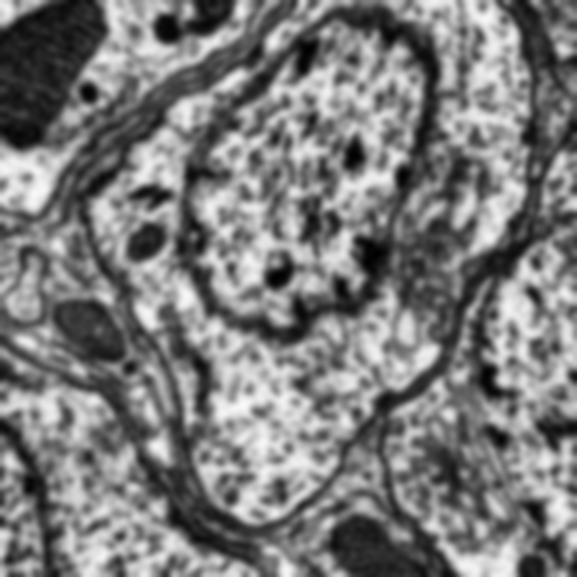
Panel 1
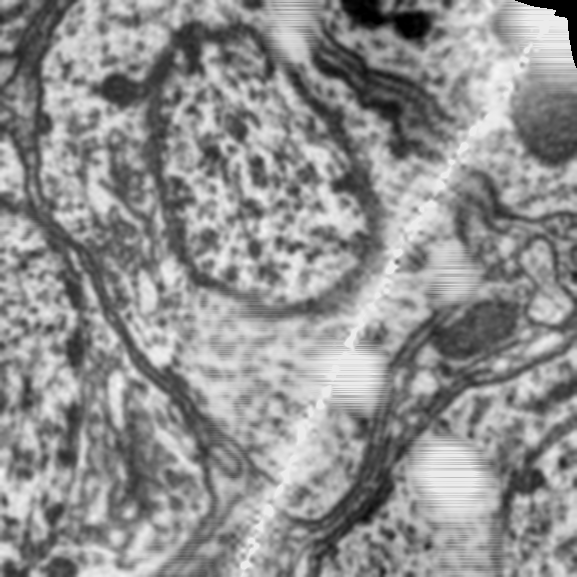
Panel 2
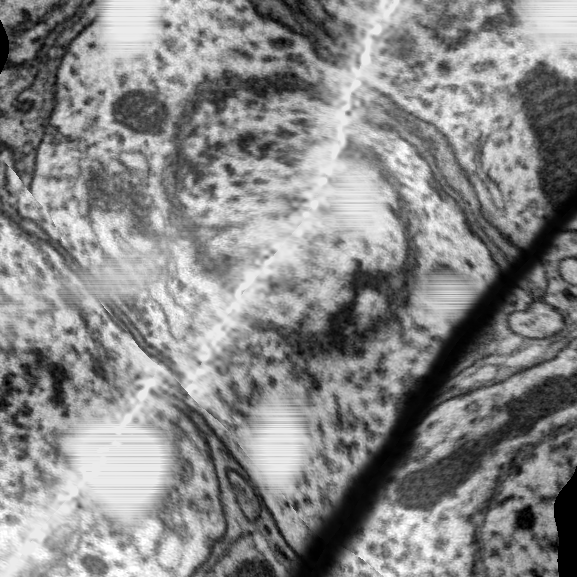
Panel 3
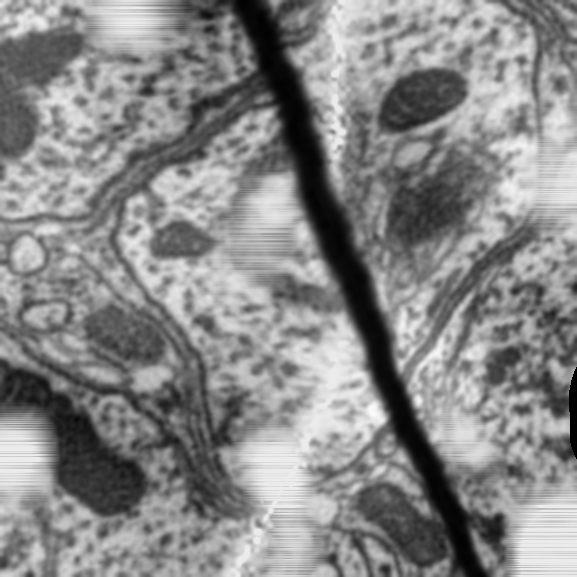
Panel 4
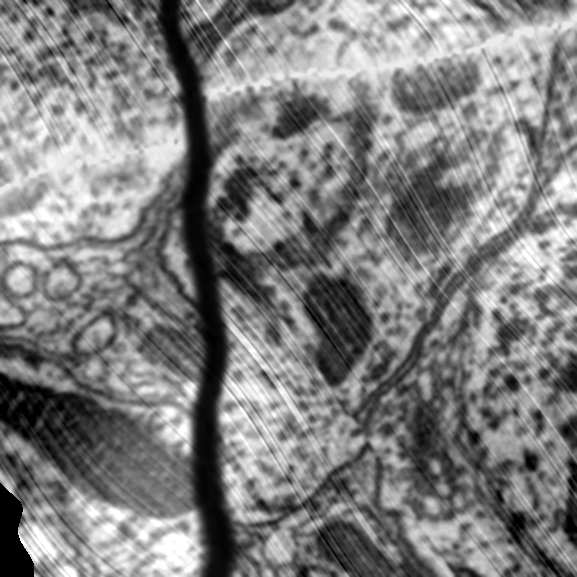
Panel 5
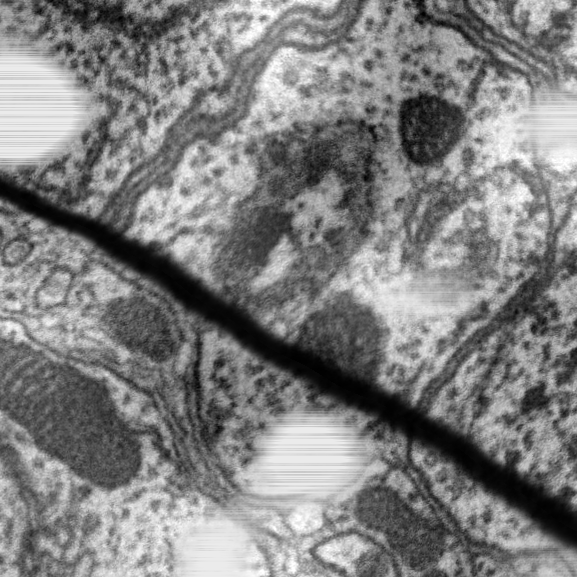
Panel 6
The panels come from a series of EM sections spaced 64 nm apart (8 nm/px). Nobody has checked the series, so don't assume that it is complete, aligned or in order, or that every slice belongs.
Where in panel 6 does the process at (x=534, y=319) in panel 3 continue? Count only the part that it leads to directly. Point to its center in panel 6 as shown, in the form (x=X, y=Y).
(x=53, y=294)

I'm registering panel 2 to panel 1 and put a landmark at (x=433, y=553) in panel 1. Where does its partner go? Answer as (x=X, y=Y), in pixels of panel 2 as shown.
(x=182, y=567)

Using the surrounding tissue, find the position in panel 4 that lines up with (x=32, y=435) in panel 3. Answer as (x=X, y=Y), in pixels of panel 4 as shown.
(x=527, y=439)

